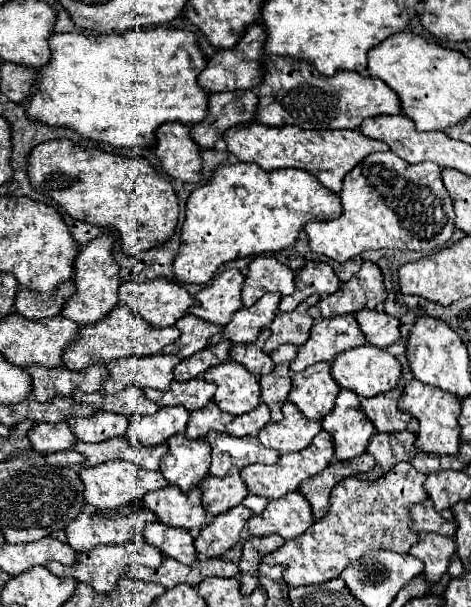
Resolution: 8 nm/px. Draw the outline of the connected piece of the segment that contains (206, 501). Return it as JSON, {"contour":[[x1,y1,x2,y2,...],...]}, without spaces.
{"contour":[[237,468,223,478,207,476,199,486,203,490,203,508,211,516,219,516,229,508,239,506,247,496,247,486,243,486]]}

